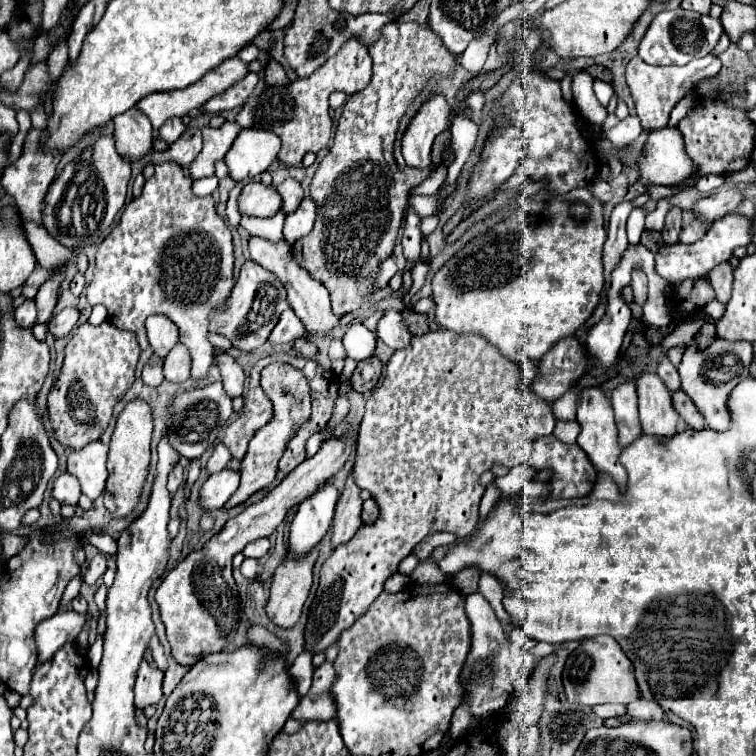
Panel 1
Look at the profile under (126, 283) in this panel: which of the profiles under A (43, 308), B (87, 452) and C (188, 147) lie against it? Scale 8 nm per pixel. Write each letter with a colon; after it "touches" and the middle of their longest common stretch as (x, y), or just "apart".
A: apart
B: apart
C: touches (168, 161)

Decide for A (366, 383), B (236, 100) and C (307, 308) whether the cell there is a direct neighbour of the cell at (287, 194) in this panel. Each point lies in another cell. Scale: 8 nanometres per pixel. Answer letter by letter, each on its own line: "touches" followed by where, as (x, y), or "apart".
A: apart
B: apart
C: apart

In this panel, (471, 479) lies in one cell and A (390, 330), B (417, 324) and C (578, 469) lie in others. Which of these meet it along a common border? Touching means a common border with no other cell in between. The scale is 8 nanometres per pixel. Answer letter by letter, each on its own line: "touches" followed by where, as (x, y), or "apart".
A: touches (406, 345)
B: touches (419, 335)
C: touches (543, 436)

